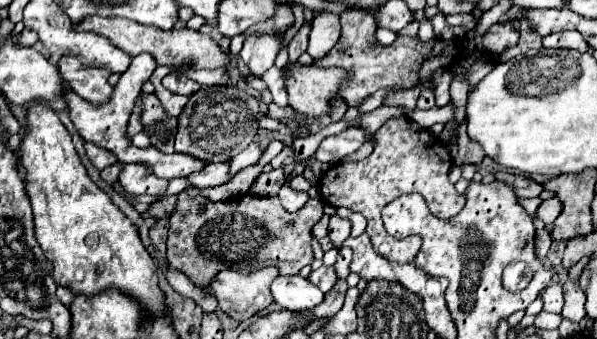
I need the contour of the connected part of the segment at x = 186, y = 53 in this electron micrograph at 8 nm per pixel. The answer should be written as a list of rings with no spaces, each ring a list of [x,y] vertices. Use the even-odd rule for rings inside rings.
[[[94,16],[94,18],[84,18],[82,22],[74,24],[74,30],[78,32],[94,32],[100,34],[104,38],[108,38],[116,48],[124,50],[130,56],[138,56],[138,54],[150,54],[158,64],[164,66],[172,66],[172,64],[192,64],[194,70],[202,70],[202,68],[220,68],[226,66],[230,60],[228,56],[220,50],[220,46],[206,34],[194,32],[194,30],[158,30],[154,26],[144,26],[138,24],[134,20],[128,18],[102,18],[102,16]]]

